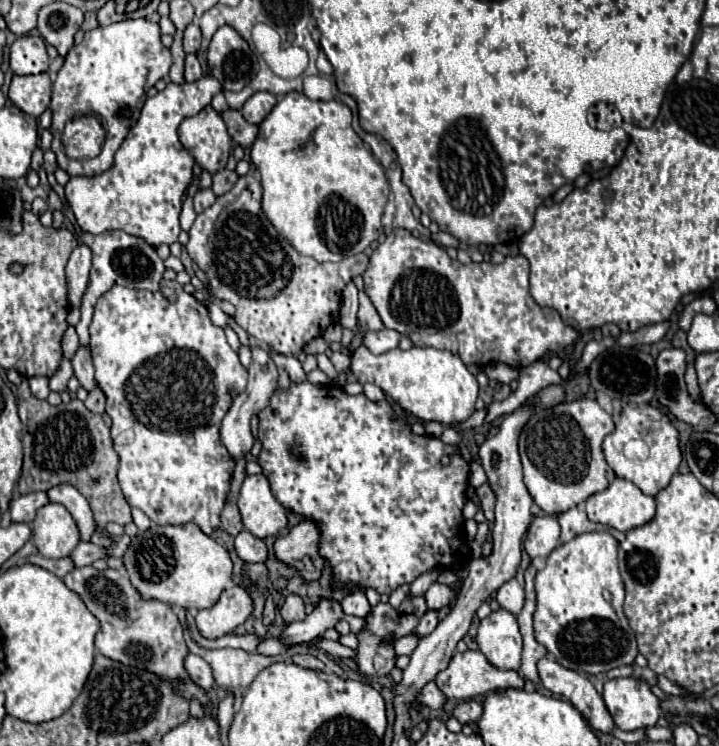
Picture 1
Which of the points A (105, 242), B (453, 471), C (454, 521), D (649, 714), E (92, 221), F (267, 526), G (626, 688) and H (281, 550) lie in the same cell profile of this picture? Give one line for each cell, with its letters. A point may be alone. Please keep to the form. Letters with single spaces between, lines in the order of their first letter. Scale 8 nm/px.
A
B C
D G
E
F
H

